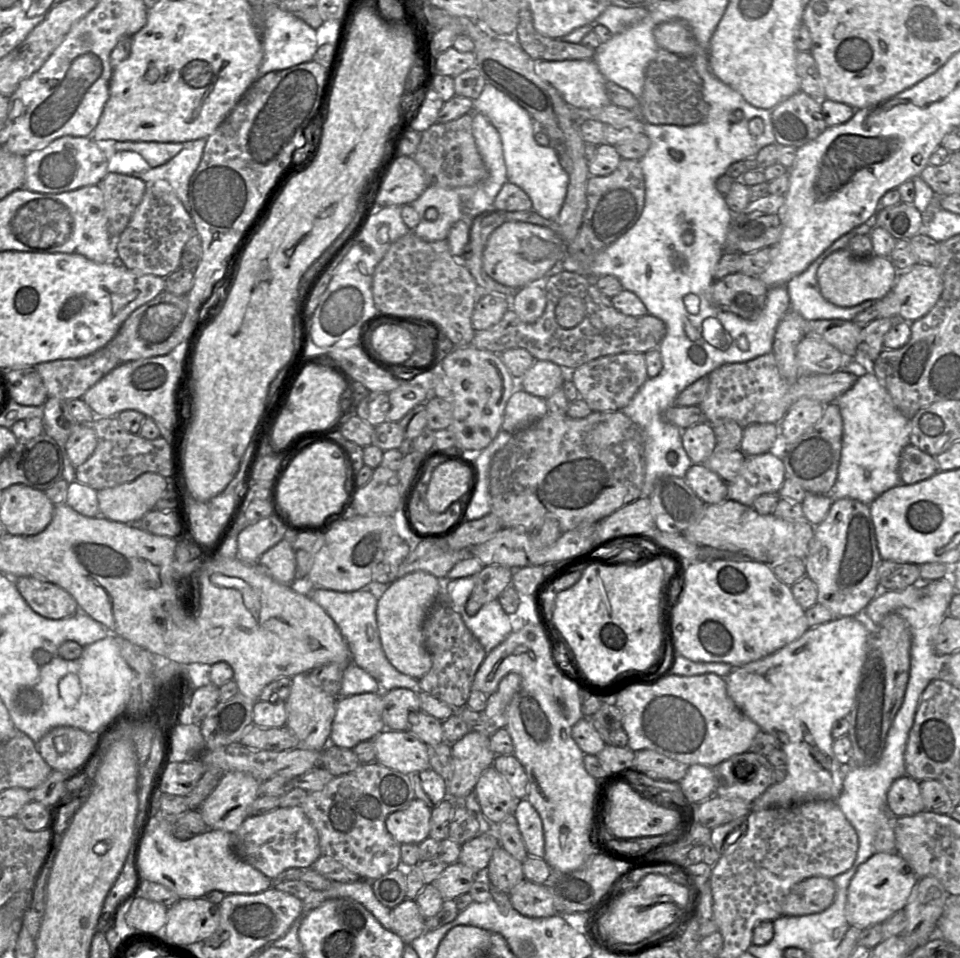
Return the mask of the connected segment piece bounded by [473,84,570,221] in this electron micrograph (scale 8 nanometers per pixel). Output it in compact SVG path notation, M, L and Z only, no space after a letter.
M485 84L480 96L474 100L473 111L487 117L500 135L508 182L517 185L529 196L533 211L546 219L556 221L566 198L570 176L561 166L557 152L552 147L540 146L535 141L536 124L529 113L490 84Z

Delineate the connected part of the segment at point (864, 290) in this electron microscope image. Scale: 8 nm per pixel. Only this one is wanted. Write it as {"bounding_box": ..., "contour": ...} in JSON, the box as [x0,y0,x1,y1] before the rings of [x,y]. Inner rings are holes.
{"bounding_box":[817,248,899,307],"contour":[[[845,248],[829,255],[817,269],[817,282],[821,295],[839,307],[853,307],[867,300],[880,300],[896,283],[899,271],[888,257],[873,255],[857,259]]]}

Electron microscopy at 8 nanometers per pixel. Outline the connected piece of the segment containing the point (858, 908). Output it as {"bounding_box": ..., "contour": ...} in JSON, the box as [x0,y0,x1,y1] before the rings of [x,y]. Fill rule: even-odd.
{"bounding_box":[845,853,918,930],"contour":[[[875,853],[858,867],[848,887],[845,913],[850,926],[864,930],[904,910],[918,881],[911,865],[898,853]]]}

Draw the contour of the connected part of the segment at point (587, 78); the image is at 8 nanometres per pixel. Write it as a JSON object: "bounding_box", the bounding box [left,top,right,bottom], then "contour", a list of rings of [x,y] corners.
{"bounding_box":[534,60,611,109],"contour":[[[534,60],[535,72],[544,81],[551,84],[565,102],[579,109],[597,109],[611,104],[606,92],[607,79],[600,72],[594,60]]]}

